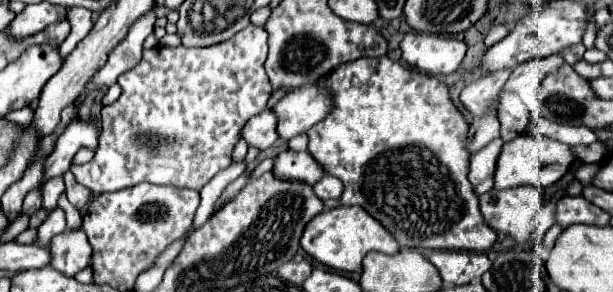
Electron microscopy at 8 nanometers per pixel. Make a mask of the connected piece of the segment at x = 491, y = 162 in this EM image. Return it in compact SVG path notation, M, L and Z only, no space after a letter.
M493 139L489 145L479 149L477 153L471 155L471 165L469 165L469 181L475 189L477 195L493 189L493 175L497 167L497 155L501 153L503 141Z

